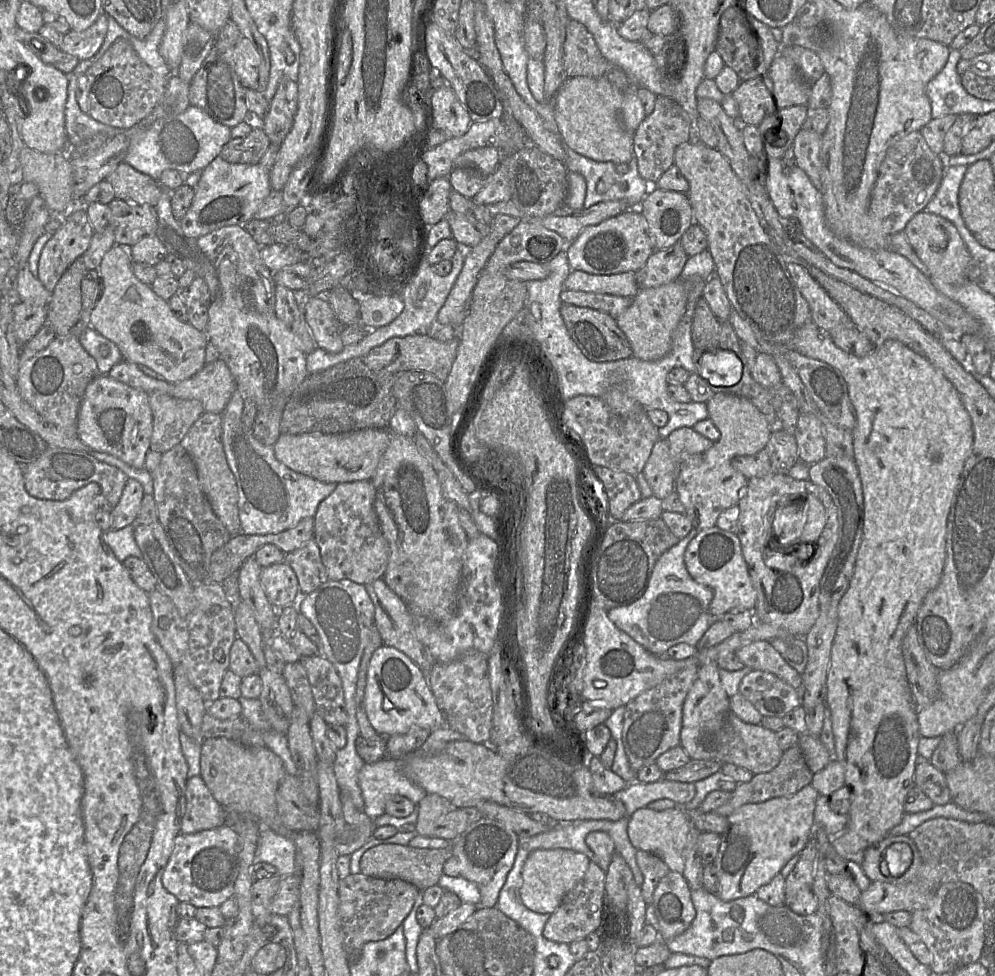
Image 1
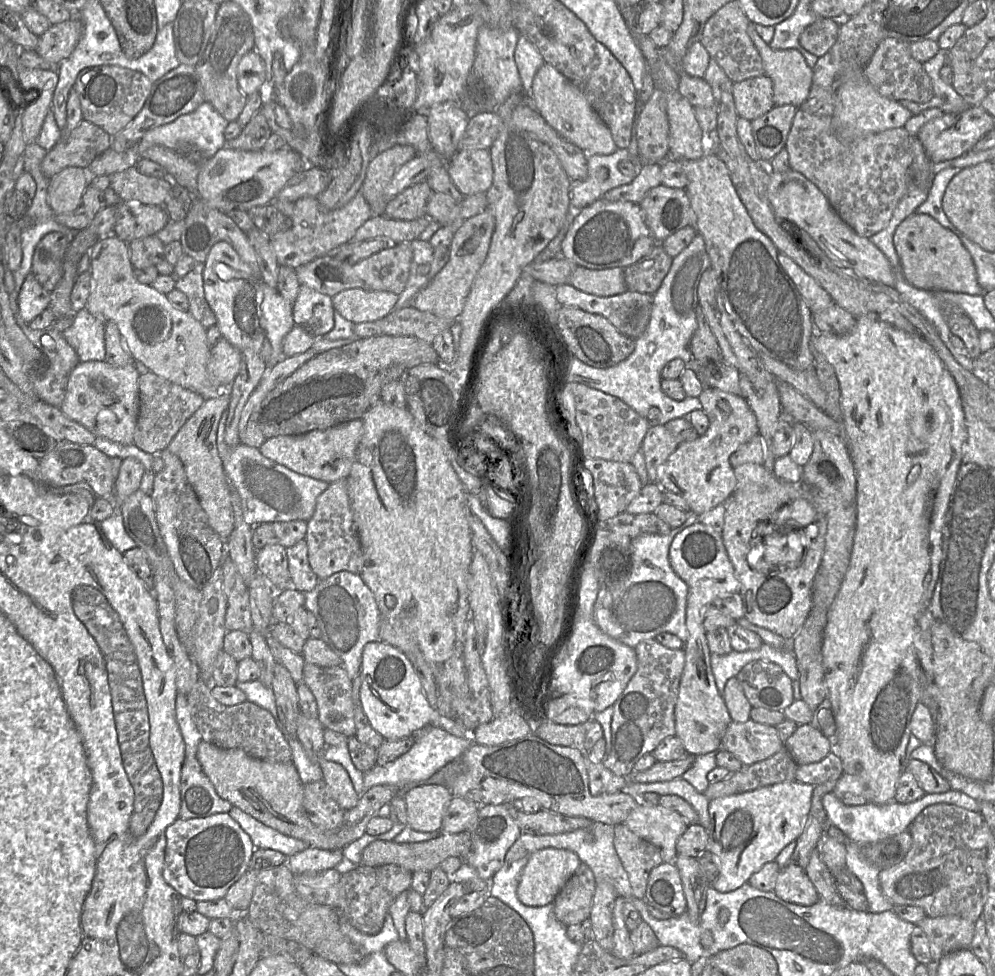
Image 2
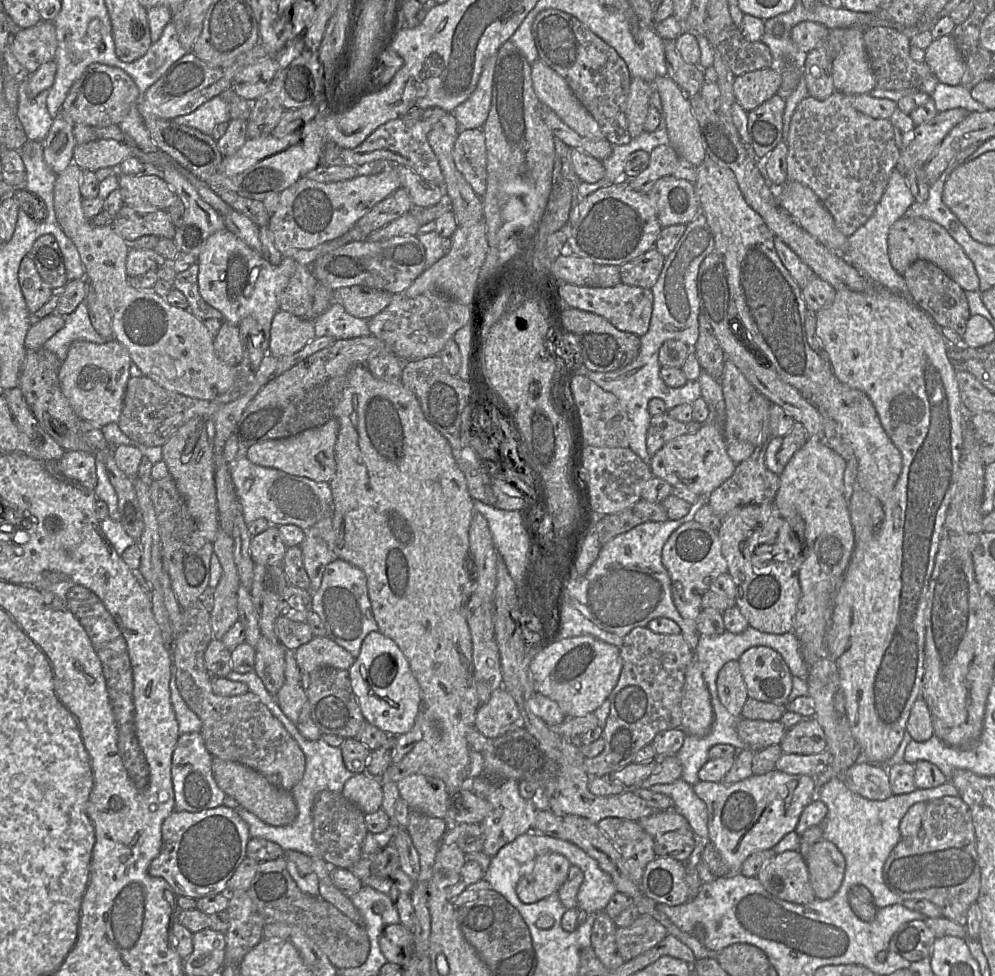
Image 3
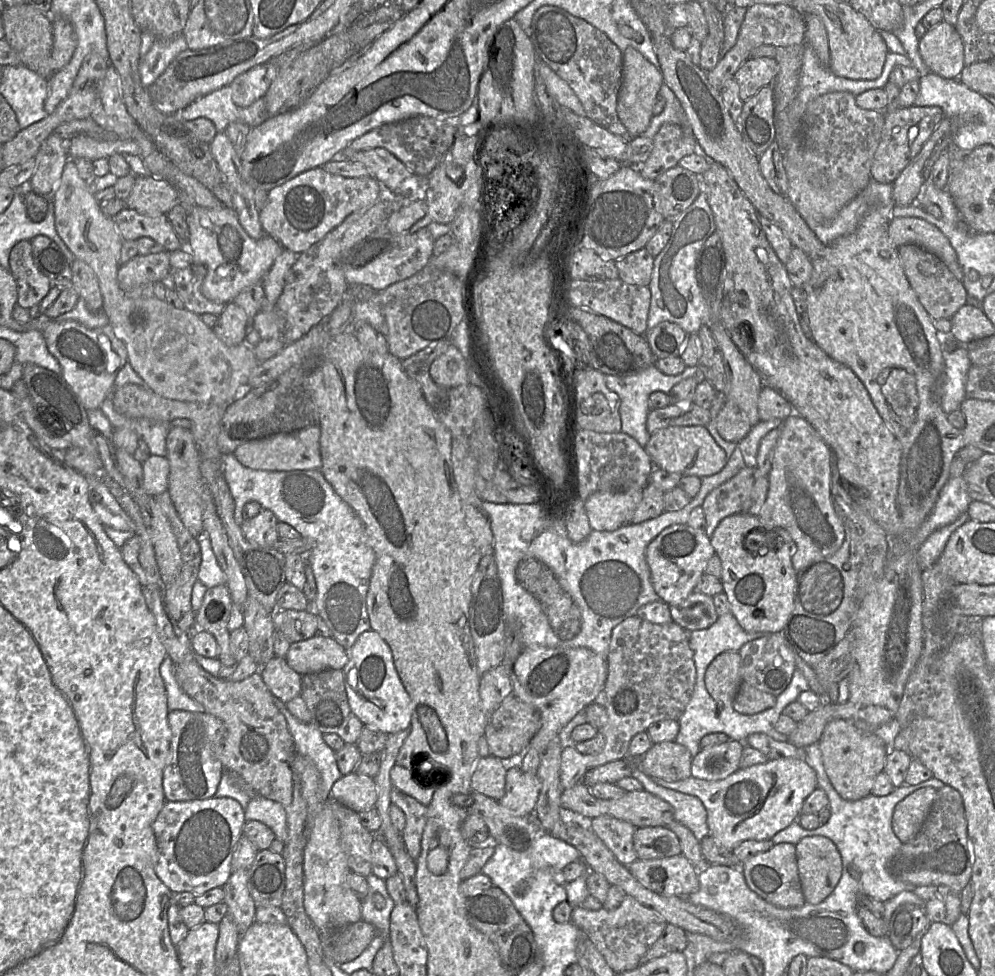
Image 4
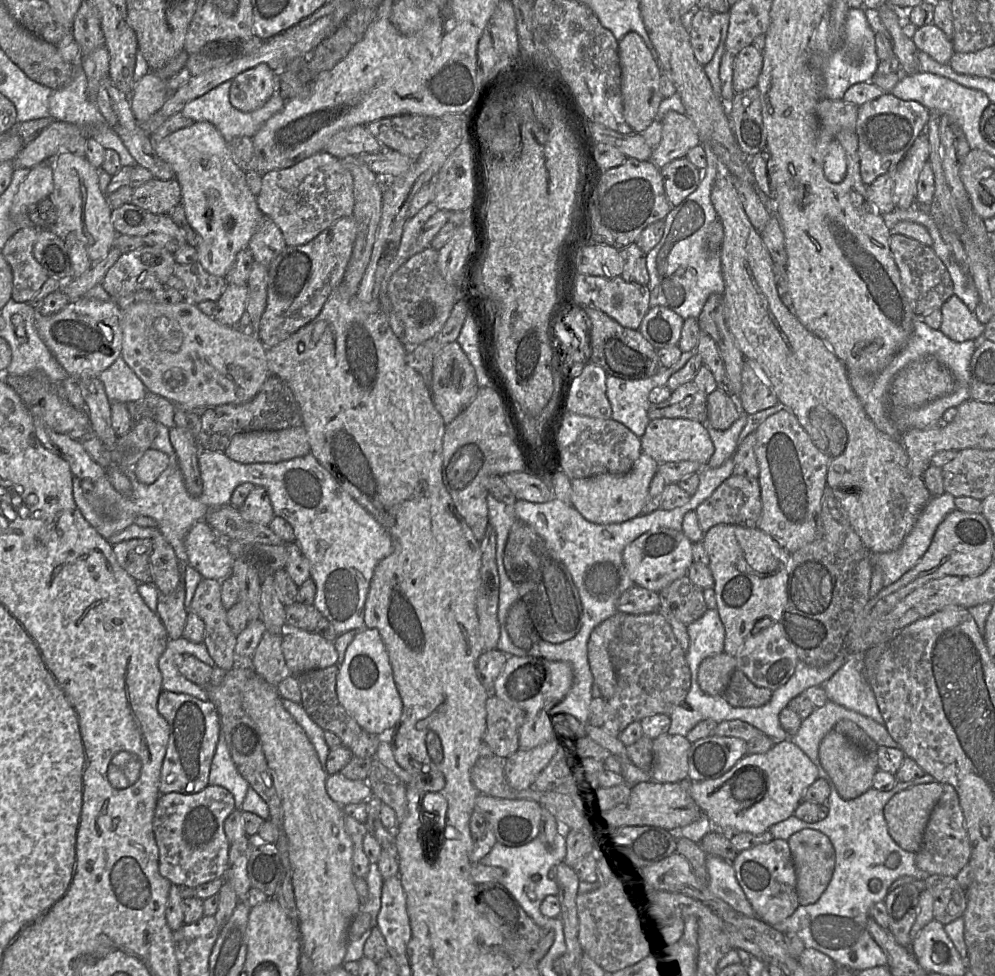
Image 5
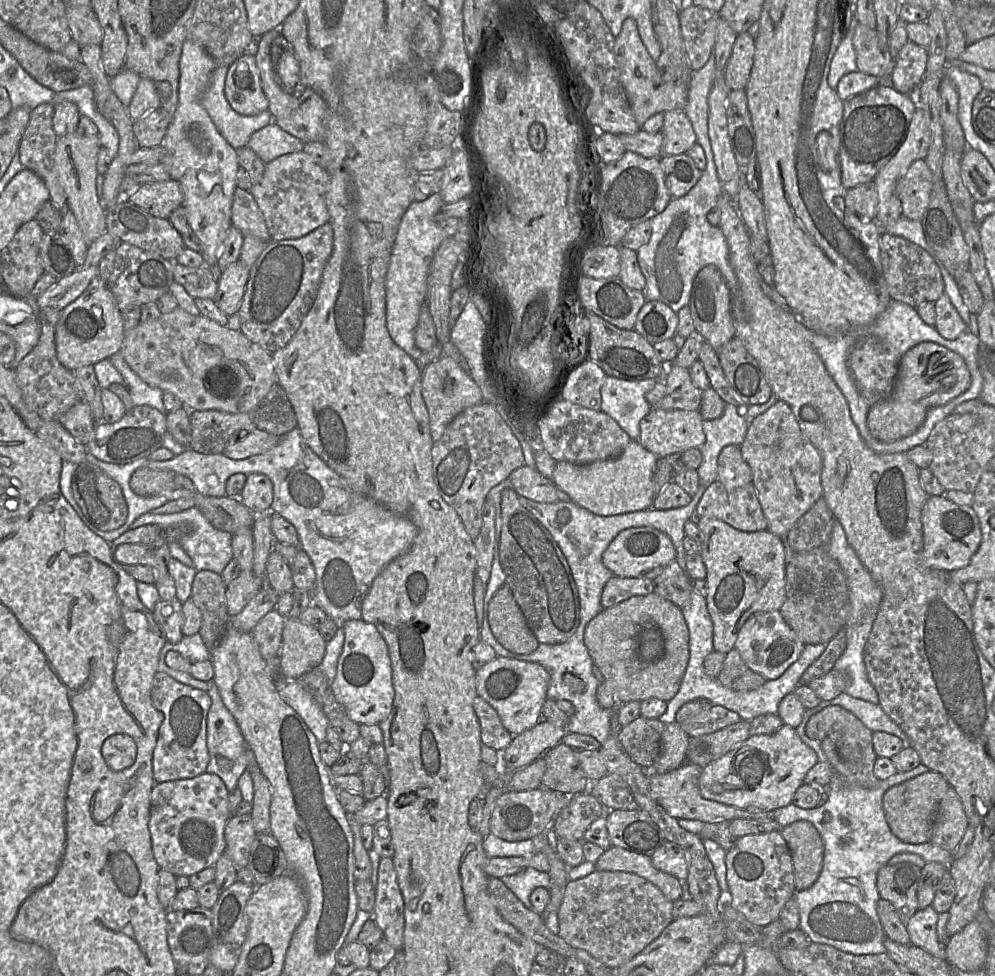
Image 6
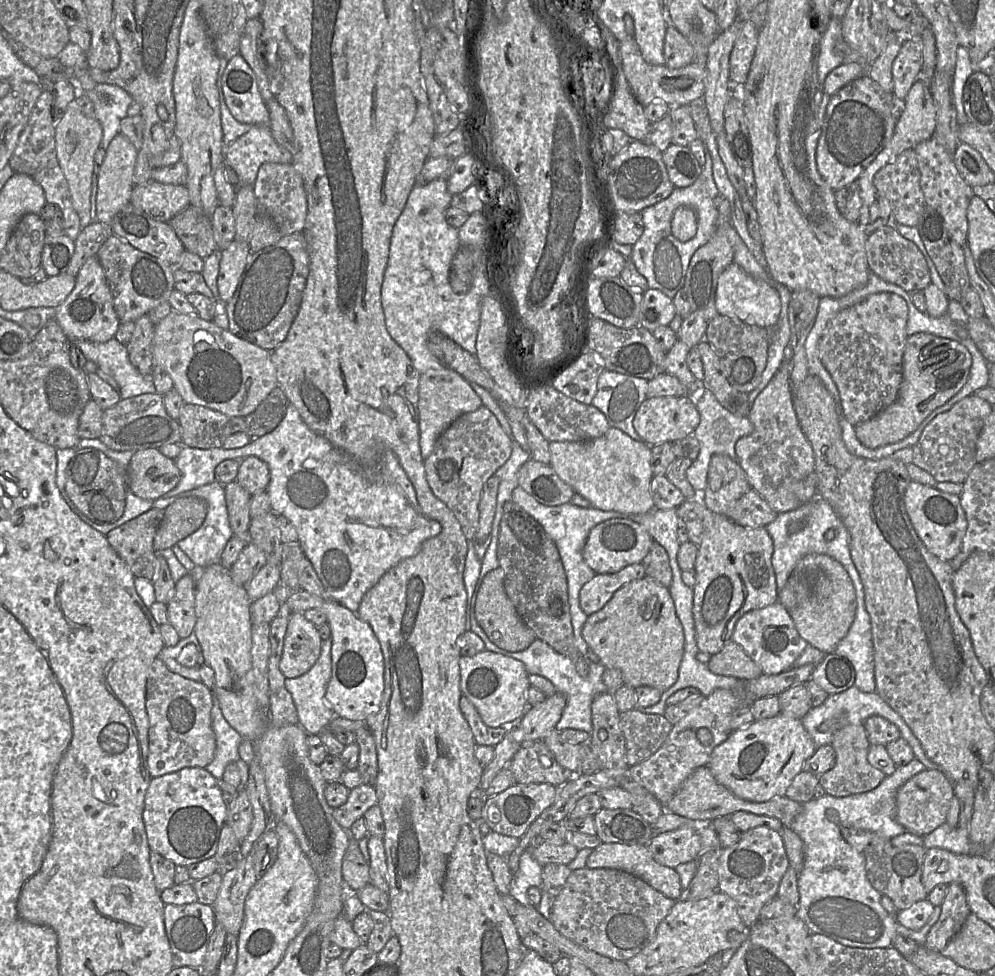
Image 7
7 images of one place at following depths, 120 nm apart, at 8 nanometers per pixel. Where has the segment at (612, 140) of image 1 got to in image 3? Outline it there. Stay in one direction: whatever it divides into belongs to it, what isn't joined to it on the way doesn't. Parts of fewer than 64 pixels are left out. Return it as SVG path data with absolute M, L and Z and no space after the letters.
M537 59L532 64L531 78L534 92L544 108L553 111L580 136L592 140L606 139L593 116L556 71Z

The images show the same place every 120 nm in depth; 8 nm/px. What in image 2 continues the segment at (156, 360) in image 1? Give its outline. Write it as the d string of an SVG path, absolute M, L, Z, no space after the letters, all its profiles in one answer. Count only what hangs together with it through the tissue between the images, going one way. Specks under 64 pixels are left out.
M110 234L98 239L89 249L88 255L92 291L86 308L93 316L103 322L116 324L134 360L141 362L150 372L183 388L192 390L202 395L204 399L219 396L220 393L227 393L229 388L222 388L214 383L207 371L211 351L207 341L207 329L189 311L184 312L174 308L166 295L156 291L151 285L141 284L135 279L128 243L114 234Z

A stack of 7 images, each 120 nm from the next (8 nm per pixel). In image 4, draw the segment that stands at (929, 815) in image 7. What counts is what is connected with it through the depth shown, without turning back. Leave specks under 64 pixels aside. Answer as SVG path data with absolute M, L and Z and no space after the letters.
M925 787L915 790L897 803L892 828L902 843L910 842L920 831L935 801L937 790Z

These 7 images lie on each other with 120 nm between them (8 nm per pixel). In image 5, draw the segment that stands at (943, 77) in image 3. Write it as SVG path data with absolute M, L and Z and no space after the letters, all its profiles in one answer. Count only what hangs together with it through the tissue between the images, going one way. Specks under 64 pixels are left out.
M934 24L918 27L912 39L919 51L941 64L949 64L955 52L952 39Z

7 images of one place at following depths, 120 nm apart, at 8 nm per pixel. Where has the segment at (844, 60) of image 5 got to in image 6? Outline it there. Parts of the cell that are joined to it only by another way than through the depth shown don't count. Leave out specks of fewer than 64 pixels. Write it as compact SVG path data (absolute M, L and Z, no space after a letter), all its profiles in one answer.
M856 11L854 14L854 20L846 36L840 42L835 55L831 61L830 70L828 74L828 84L836 90L840 79L851 72L858 71L856 64L856 54L853 47L853 33L854 25L857 22Z

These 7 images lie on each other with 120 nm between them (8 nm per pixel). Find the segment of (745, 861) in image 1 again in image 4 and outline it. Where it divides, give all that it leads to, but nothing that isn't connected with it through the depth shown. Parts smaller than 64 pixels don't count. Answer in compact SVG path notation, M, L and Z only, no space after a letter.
M796 758L771 759L765 763L747 768L739 768L732 775L721 780L704 780L690 776L686 779L669 782L659 778L652 780L665 788L680 791L699 798L707 811L709 834L722 846L733 850L746 840L771 840L779 831L788 827L792 822L798 822L805 799L818 787L816 772L805 760Z

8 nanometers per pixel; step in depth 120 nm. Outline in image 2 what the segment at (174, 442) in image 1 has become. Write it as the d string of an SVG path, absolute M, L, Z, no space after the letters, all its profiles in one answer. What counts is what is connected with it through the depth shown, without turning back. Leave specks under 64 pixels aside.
M152 372L140 375L139 415L133 444L149 454L160 454L165 450L186 423L205 402L200 394L172 383Z

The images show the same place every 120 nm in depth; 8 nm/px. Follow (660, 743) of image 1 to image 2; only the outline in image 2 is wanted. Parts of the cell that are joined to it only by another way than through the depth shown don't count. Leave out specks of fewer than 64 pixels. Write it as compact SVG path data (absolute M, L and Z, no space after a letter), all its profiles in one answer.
M656 639L634 647L637 671L614 703L611 721L611 751L602 764L613 774L628 778L634 765L645 754L652 753L662 740L676 734L675 706L686 664L684 649L670 649Z

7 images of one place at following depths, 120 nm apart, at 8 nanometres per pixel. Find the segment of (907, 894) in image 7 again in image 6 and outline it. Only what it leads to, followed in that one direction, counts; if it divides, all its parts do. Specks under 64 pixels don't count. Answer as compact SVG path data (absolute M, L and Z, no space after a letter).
M897 854L877 873L880 898L892 904L905 926L919 909L917 893L924 865L925 861L918 855Z

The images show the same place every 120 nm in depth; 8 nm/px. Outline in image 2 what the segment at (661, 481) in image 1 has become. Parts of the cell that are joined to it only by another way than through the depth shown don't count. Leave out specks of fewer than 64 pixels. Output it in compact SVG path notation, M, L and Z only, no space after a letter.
M651 423L641 445L650 482L658 484L658 468L679 444L665 425Z

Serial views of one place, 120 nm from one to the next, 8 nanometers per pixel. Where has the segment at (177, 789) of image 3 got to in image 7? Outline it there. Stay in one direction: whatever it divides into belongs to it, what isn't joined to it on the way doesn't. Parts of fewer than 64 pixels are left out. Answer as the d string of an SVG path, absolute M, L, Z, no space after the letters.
M158 657L152 662L146 682L149 718L147 768L151 778L187 767L205 768L212 762L216 750L212 705L213 693L204 683L172 672Z

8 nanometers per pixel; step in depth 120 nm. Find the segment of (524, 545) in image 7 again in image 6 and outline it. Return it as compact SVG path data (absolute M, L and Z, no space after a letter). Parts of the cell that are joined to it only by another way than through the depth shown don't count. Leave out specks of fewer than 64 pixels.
M513 488L501 493L502 528L500 535L499 558L506 583L513 593L527 624L539 643L561 644L570 639L580 623L580 598L569 564L559 545L546 527L518 499Z

